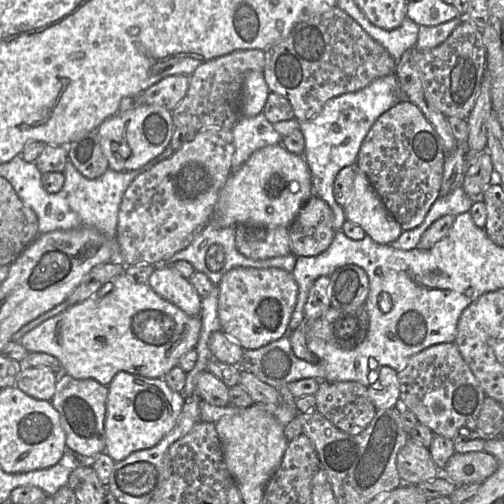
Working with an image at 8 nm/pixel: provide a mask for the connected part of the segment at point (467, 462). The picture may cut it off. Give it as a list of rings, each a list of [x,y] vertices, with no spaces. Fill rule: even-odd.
[[[485,451],[455,452],[447,461],[442,474],[458,487],[472,483],[481,484],[497,468],[497,459]]]

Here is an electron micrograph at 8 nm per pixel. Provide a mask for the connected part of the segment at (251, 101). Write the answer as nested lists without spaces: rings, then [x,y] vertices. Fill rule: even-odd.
[[[249,71],[244,80],[241,117],[253,117],[263,112],[269,92],[263,72]]]

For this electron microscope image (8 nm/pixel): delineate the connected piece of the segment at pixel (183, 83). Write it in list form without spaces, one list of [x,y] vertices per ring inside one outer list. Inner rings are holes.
[[[188,75],[167,76],[142,92],[144,104],[160,106],[171,112],[186,95],[189,82]]]

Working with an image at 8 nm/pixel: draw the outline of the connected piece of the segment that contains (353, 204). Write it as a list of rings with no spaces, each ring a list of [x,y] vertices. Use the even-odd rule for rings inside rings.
[[[355,169],[352,195],[344,207],[345,219],[359,225],[373,241],[390,245],[403,232],[387,211],[366,175]]]

